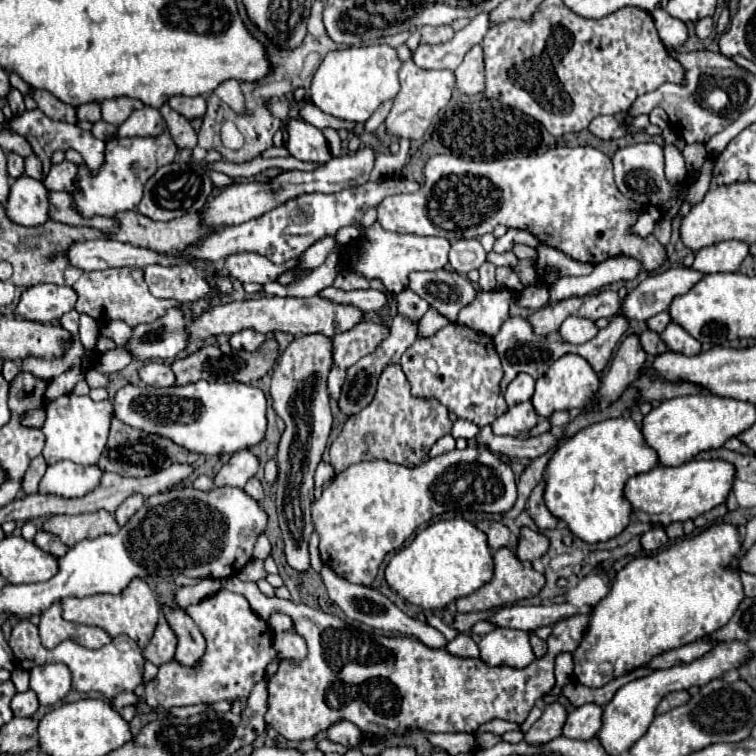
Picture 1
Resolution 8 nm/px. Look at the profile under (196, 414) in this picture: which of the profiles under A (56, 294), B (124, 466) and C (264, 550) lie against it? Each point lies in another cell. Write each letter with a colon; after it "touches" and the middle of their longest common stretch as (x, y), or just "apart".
A: apart
B: touches (153, 434)
C: apart

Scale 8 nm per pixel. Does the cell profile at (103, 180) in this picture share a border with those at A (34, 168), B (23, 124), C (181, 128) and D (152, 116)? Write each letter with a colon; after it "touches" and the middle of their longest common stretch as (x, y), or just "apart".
A: apart
B: touches (102, 162)
C: touches (170, 134)
D: touches (141, 136)

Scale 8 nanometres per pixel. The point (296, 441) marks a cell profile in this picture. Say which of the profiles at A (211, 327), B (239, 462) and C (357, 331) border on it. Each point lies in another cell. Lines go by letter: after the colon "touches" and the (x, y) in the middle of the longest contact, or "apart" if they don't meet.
A: touches (313, 333)
B: apart
C: touches (331, 367)

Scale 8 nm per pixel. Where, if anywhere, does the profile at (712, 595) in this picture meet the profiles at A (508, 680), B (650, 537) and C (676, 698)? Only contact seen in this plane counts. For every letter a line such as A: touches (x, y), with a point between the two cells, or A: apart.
A: touches (584, 634)
B: touches (661, 548)
C: apart

